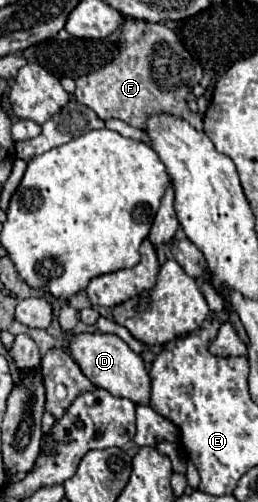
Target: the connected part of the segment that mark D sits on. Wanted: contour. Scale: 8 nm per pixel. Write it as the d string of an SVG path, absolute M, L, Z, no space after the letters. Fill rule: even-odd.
M77 334L69 346L71 356L83 370L83 374L97 386L109 390L113 396L123 396L135 404L149 404L151 398L151 378L145 368L145 362L135 354L117 334Z

